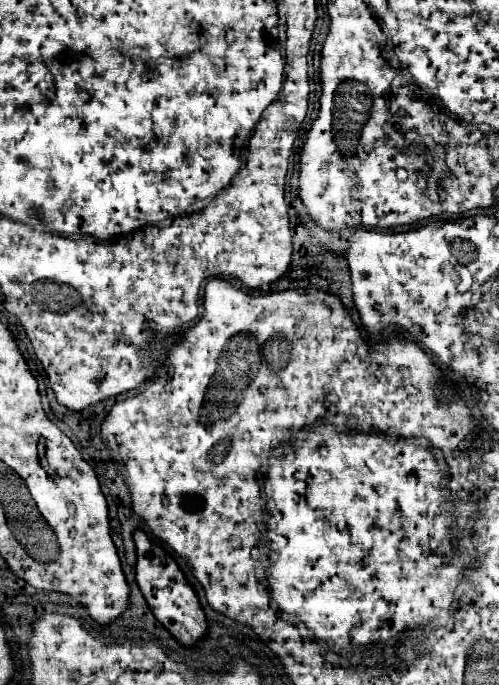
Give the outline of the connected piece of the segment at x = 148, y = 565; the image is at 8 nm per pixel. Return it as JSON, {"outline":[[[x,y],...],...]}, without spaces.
{"outline":[[[136,552],[136,582],[154,612],[154,616],[170,630],[170,634],[184,646],[196,644],[208,630],[204,610],[196,598],[196,592],[186,582],[176,560],[168,552]]]}

